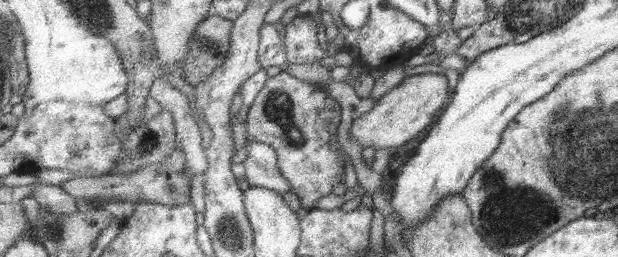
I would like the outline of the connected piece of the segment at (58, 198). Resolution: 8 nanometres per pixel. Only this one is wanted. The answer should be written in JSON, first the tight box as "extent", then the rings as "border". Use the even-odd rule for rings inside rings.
{"extent":[32,183,77,215],"border":[[[35,183],[32,195],[35,196],[42,208],[47,208],[54,215],[74,215],[77,212],[75,196],[67,193],[61,184]]]}

